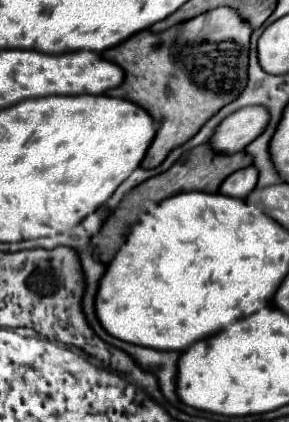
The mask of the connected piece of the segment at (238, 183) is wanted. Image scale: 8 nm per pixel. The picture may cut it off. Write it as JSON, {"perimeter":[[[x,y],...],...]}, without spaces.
{"perimeter":[[[244,167],[228,175],[224,183],[220,185],[218,193],[236,197],[236,199],[244,199],[256,187],[256,181],[258,181],[258,171],[254,167]]]}

